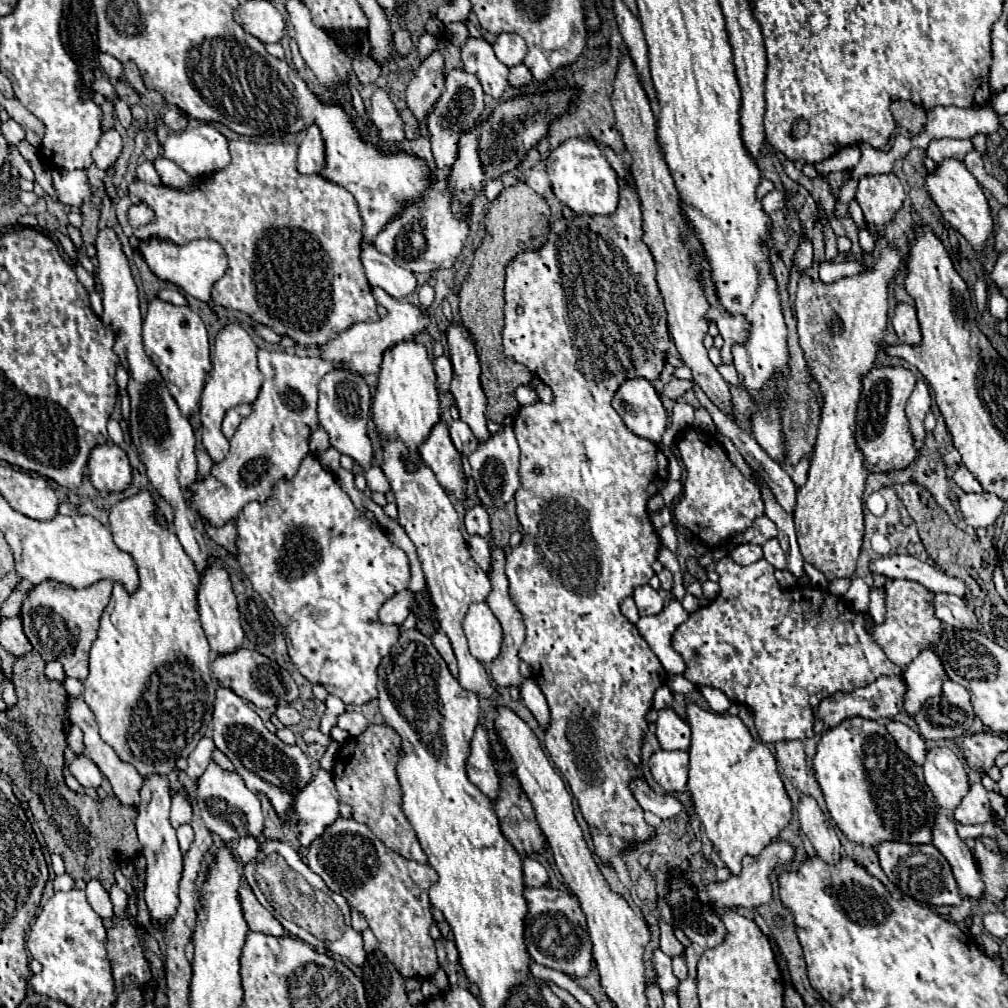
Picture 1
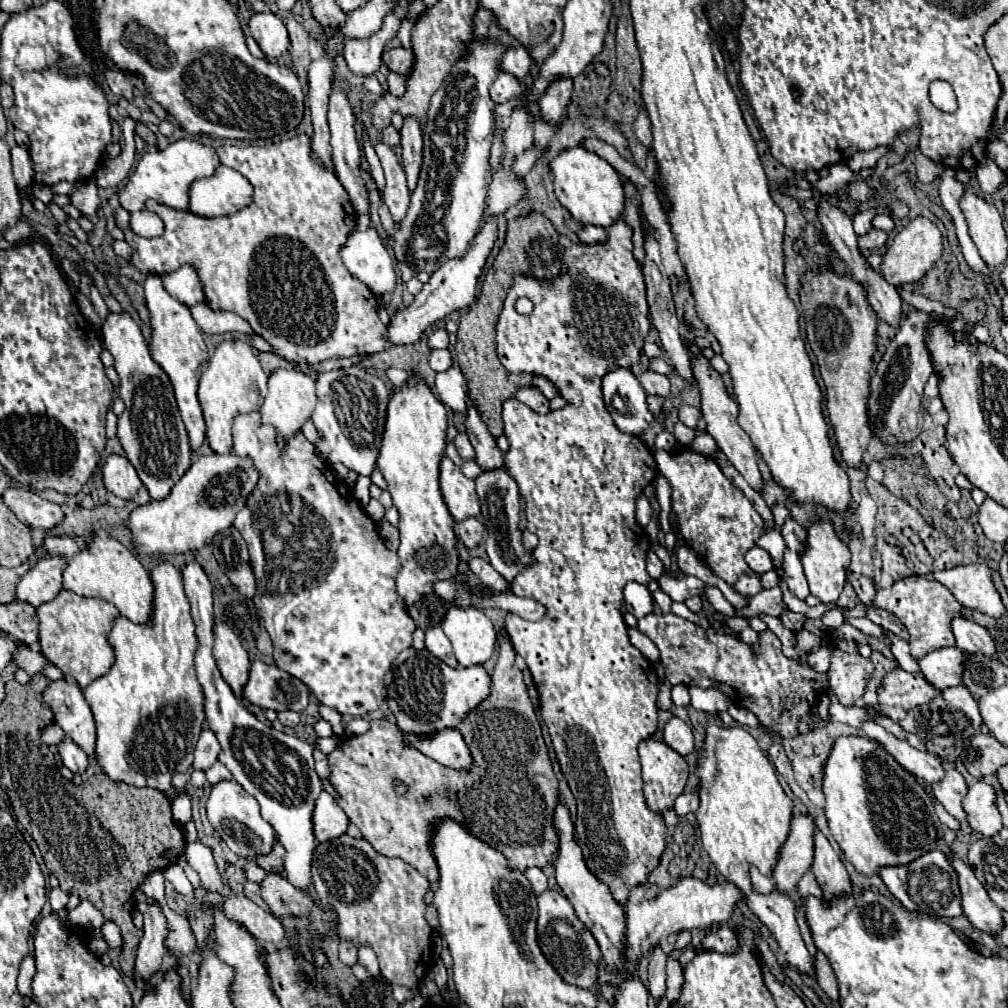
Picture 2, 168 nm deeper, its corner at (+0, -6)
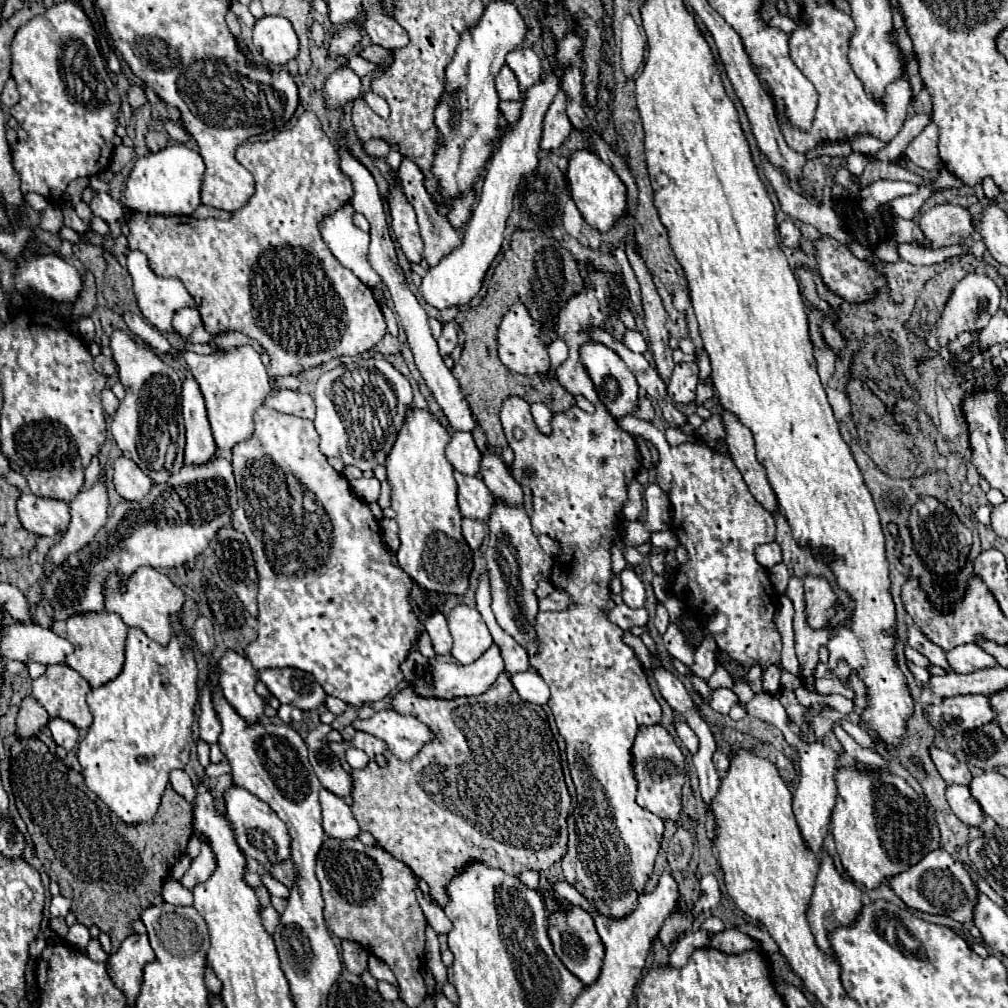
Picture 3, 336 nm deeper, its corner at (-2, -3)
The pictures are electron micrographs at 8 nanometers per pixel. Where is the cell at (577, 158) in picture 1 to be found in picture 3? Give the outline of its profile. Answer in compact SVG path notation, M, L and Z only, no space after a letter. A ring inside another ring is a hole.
M576 151L568 163L568 177L570 177L570 197L574 199L576 207L580 209L586 223L602 233L610 231L616 221L626 215L626 187L620 177L592 151Z

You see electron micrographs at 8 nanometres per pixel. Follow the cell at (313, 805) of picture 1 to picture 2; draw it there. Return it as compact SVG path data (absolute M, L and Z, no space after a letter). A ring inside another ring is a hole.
M322 790L316 800L316 806L314 806L312 822L314 822L316 840L324 842L324 840L332 840L332 838L346 832L348 816L336 804L336 800L326 790Z

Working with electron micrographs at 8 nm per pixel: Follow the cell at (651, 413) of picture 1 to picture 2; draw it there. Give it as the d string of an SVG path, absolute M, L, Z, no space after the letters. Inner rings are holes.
M616 368L616 372L608 372L602 392L614 424L624 434L642 436L656 420L648 408L646 390L630 370Z

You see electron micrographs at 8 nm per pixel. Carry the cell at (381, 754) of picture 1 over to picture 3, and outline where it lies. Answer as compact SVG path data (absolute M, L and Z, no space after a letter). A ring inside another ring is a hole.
M502 673L486 693L476 697L422 697L412 687L404 687L392 697L390 705L400 715L412 715L426 723L434 733L434 739L426 743L412 761L398 761L382 739L368 733L356 733L352 741L330 743L330 749L354 779L352 813L360 829L372 833L390 855L406 863L416 877L424 879L430 885L430 897L436 905L444 907L450 901L446 893L448 883L476 861L502 869L508 875L520 875L526 869L548 871L566 855L570 795L562 775L560 749L548 727L546 711L518 697L508 673ZM458 727L472 729L472 751ZM350 747L366 751L370 759L384 755L386 765L380 767L372 759L364 769L352 769L346 763L346 751Z

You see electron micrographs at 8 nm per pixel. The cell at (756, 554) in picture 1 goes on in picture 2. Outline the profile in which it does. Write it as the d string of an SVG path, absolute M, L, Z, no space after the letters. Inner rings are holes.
M754 546L752 550L748 550L744 558L746 558L746 564L748 564L754 572L764 574L764 572L772 570L772 558L770 558L770 554L768 554L766 550L758 548L758 546Z

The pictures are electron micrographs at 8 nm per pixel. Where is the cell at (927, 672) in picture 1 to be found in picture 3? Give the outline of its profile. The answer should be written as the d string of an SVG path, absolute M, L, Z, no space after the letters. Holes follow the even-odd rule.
M974 643L954 647L952 651L946 653L946 657L948 657L952 671L956 671L956 673L972 673L972 671L978 671L978 669L998 667L998 661Z

